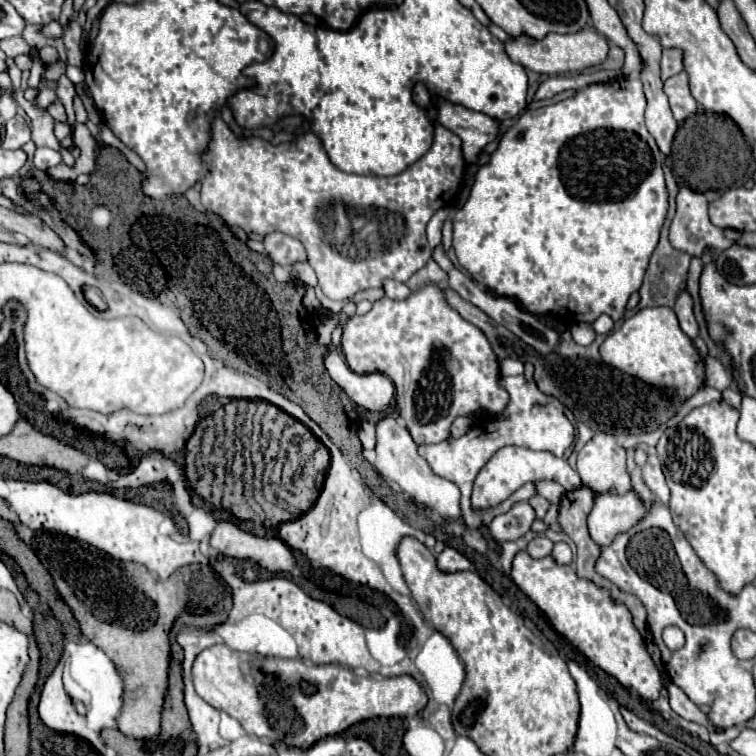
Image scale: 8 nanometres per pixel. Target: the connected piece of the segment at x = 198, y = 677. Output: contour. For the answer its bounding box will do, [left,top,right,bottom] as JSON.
[194,645,428,749]

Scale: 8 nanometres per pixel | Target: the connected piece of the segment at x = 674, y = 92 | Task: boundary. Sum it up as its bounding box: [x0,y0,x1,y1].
[664,71,696,121]

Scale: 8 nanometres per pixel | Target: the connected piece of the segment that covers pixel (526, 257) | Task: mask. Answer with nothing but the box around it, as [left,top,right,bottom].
[452,76,668,323]

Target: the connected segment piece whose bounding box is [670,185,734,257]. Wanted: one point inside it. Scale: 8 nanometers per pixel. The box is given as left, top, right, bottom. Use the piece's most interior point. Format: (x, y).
(691, 231)

